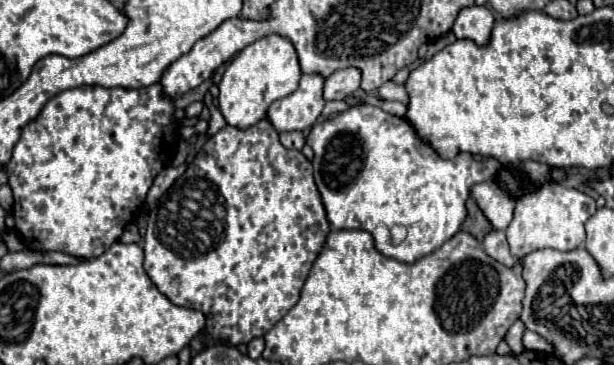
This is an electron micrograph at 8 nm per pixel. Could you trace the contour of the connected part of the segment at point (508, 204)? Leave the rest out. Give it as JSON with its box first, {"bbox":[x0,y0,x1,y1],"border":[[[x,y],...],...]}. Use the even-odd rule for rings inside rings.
{"bbox":[471,181,515,229],"border":[[[487,181],[475,185],[471,189],[471,195],[495,229],[509,227],[515,209],[515,197],[509,195],[507,189],[503,189],[497,181]]]}

